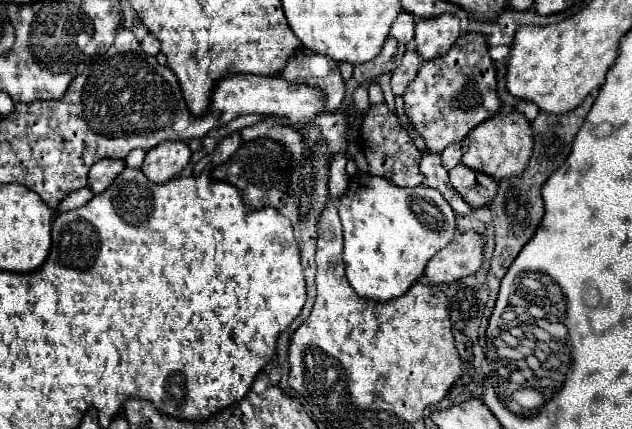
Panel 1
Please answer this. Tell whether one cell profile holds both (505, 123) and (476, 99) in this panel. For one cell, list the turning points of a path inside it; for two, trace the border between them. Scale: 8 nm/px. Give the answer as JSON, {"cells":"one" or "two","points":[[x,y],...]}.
{"cells":"two","points":[[461,143],[478,124],[483,124],[500,111]]}

